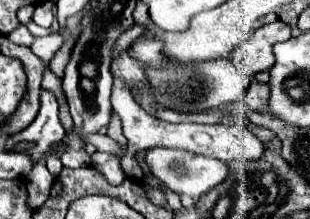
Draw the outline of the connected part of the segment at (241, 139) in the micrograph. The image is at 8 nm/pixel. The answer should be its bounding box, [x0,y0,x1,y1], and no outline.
[112,80,264,179]

